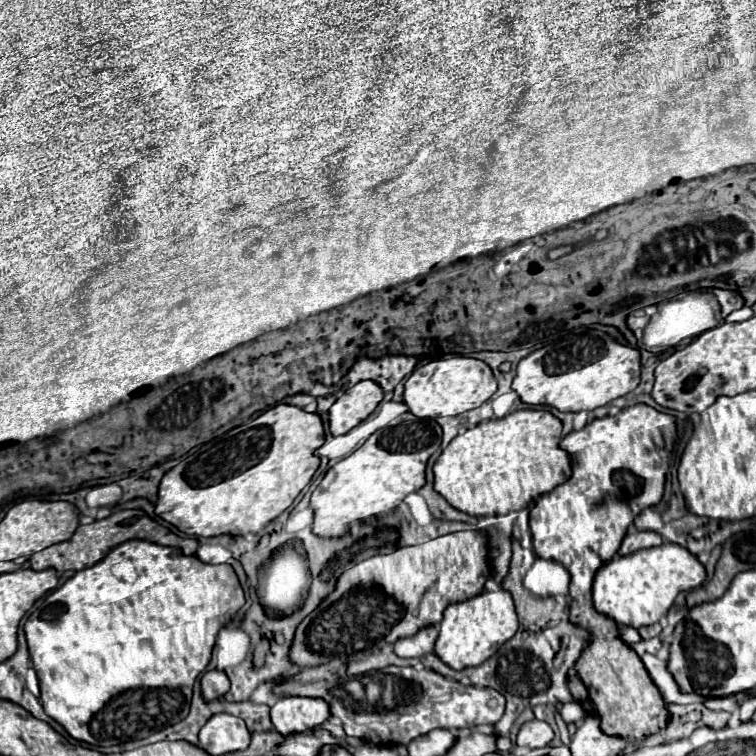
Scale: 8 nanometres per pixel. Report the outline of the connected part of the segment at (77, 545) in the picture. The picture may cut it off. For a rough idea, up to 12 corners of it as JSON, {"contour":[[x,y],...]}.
{"contour":[[141,509],[79,525],[69,541],[31,555],[31,569],[81,571],[129,539],[195,555],[179,537]]}

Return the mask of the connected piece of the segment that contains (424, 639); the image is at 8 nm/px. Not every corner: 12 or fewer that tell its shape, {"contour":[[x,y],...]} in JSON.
{"contour":[[437,627],[419,629],[393,647],[399,657],[423,657],[433,651]]}

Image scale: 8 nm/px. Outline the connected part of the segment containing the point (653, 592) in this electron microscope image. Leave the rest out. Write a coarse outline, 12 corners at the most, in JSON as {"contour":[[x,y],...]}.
{"contour":[[677,543],[615,555],[595,609],[635,629],[667,615],[705,567]]}

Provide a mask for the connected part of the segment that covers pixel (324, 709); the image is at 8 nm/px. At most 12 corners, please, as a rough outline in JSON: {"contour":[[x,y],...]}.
{"contour":[[281,697],[271,721],[281,735],[309,731],[329,717],[313,697]]}

